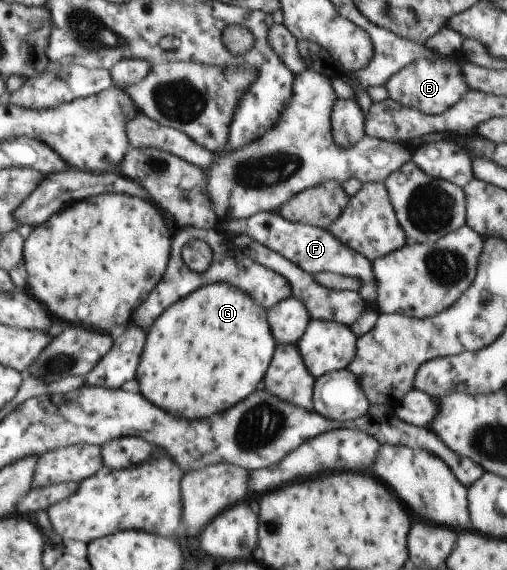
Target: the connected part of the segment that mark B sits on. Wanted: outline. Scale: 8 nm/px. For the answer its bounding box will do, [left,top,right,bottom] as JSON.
[385,54,470,115]

